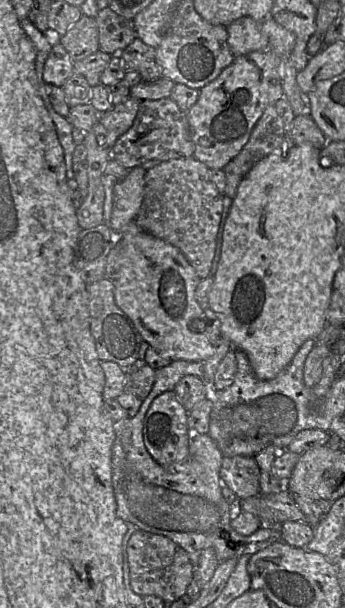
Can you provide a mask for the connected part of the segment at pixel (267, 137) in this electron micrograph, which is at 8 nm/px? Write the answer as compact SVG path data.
M285 98L279 99L266 107L254 126L248 142L238 155L223 168L226 178L224 193L226 196L231 199L235 197L239 183L259 160L273 153L283 154L290 146L295 145L290 140L290 131L294 117L291 105Z

